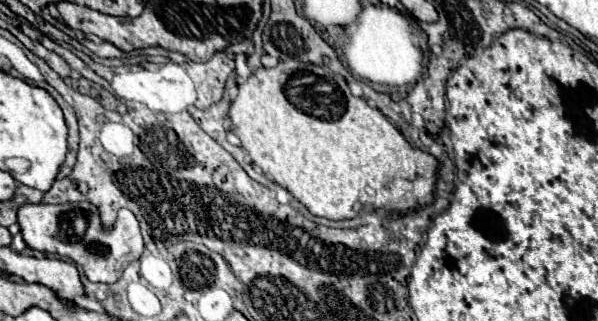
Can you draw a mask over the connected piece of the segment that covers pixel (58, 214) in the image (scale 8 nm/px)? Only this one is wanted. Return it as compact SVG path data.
M92 202L24 204L18 208L18 224L28 248L72 258L84 268L90 282L116 282L126 266L140 260L144 252L138 220L128 208L120 208L114 226L104 226L100 220L100 210Z

